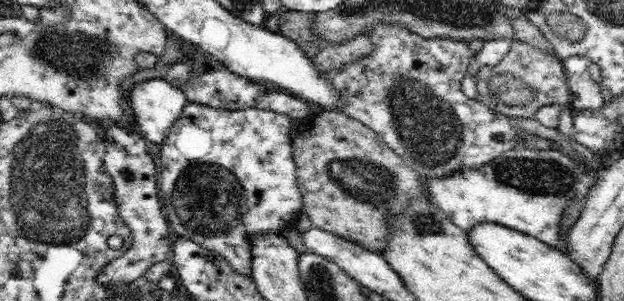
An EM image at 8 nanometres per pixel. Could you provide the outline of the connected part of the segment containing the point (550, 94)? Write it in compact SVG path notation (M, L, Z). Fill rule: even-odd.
M514 38L506 56L496 66L483 66L479 68L477 80L477 99L486 106L489 106L496 113L509 117L535 118L536 111L548 105L566 105L570 103L570 93L567 76L564 70L563 61L555 54L543 51L534 46ZM509 72L512 76L520 78L521 82L529 86L533 91L533 97L525 105L510 106L491 94L488 89L488 82L492 76Z

